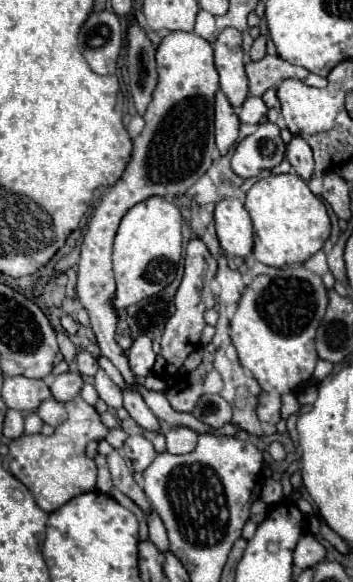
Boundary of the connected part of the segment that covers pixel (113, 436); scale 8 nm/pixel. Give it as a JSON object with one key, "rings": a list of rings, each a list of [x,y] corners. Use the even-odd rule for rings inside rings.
{"rings":[[[115,427],[115,429],[109,429],[109,433],[107,433],[105,439],[107,439],[115,449],[121,449],[125,437],[127,437],[127,433],[125,433],[121,427]]]}

